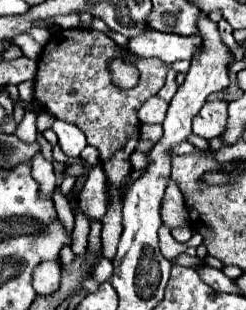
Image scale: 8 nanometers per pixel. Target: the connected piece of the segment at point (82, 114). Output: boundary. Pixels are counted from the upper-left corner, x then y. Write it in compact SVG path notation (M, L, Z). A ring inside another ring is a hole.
M81 27L61 29L61 31L53 33L51 41L43 47L43 53L39 57L39 71L35 77L35 99L41 103L41 107L45 107L57 119L75 123L87 135L87 143L101 151L101 163L103 163L103 169L109 179L109 199L111 199L107 215L103 217L103 233L101 233L103 257L107 257L107 259L115 257L117 243L119 243L121 229L123 229L121 227L121 201L123 201L123 189L127 189L127 185L129 185L129 173L131 173L129 155L135 151L135 147L139 143L137 111L149 97L159 93L159 89L165 83L167 71L169 71L169 65L163 63L161 59L131 59L131 65L139 69L139 83L131 89L121 89L121 87L115 87L115 83L111 79L111 71L109 71L109 63L111 63L111 59L115 59L115 55L123 55L123 47L117 45L109 35L105 35L101 31L81 29Z

